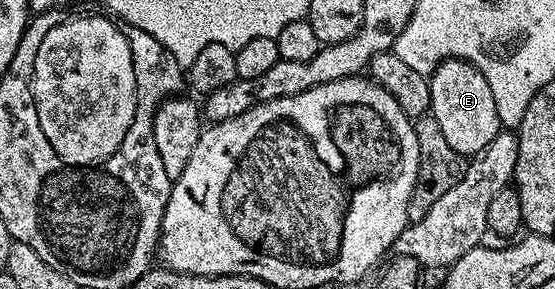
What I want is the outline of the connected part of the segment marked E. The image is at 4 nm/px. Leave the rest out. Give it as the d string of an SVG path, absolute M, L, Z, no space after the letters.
M445 60L429 77L429 85L431 115L435 122L439 122L439 130L443 130L443 138L447 138L451 150L460 156L478 156L503 131L487 78L483 78L483 74L479 74L479 70L467 61Z

